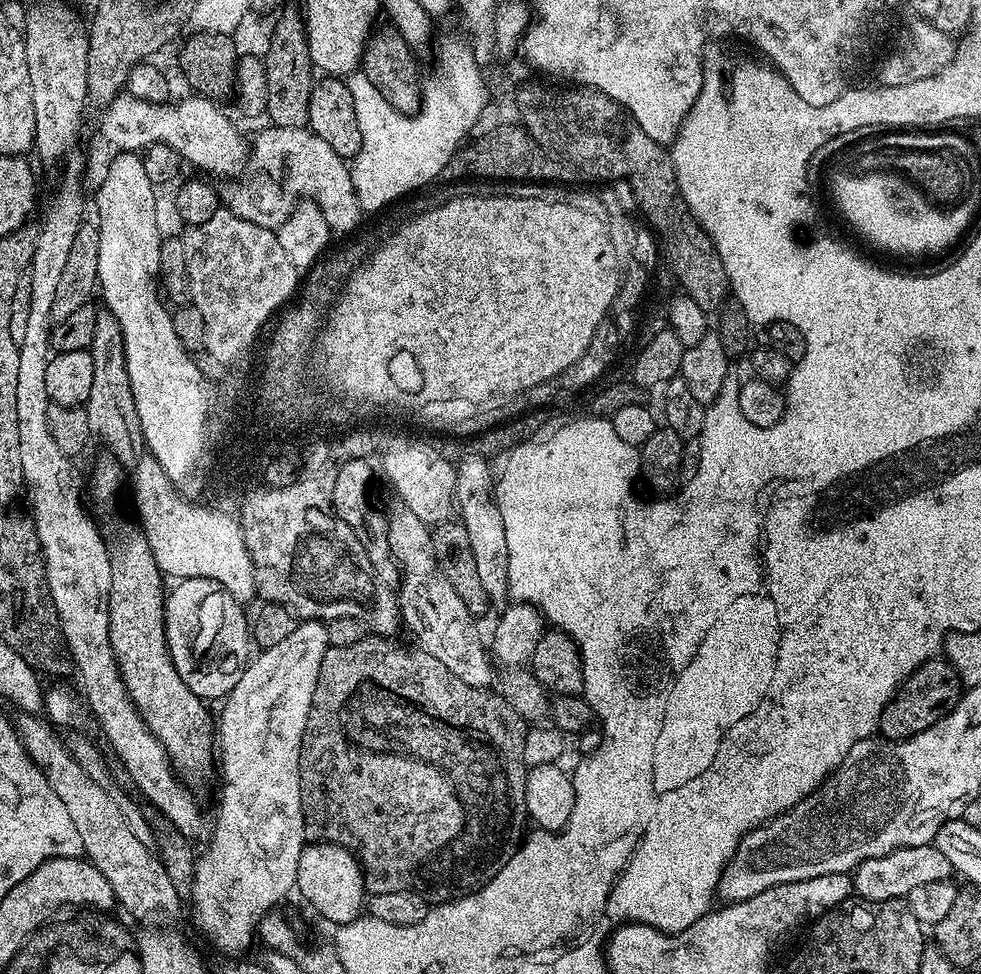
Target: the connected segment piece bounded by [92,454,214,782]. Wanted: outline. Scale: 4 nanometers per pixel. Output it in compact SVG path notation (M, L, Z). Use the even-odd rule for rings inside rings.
M104 454L92 470L92 496L97 500L94 519L102 527L104 545L110 554L110 574L112 575L112 593L108 603L110 614L110 642L114 650L114 658L120 666L120 673L127 686L130 698L138 710L140 717L148 724L148 729L162 742L173 768L185 781L204 780L208 771L214 768L214 716L208 713L209 705L201 700L178 674L174 662L170 658L170 650L166 642L166 626L164 625L164 601L166 599L165 577L154 562L154 554L150 542L143 531L135 523L127 525L120 518L120 508L112 499L120 492L120 483L124 480L125 469L115 456Z

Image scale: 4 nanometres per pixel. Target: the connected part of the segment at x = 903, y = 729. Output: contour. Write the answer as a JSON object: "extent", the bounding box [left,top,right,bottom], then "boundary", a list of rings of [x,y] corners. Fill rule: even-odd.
{"extent":[879,658,962,742],"boundary":[[[933,658],[918,666],[904,679],[903,684],[896,689],[890,702],[880,715],[879,735],[889,742],[908,740],[914,734],[934,726],[960,700],[962,685],[960,675],[946,658]]]}

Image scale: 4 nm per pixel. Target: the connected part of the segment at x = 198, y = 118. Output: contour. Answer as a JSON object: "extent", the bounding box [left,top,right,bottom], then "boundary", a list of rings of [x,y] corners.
{"extent":[100,94,250,177],"boundary":[[[121,94],[107,101],[105,108],[108,109],[100,120],[100,132],[106,143],[113,144],[116,150],[124,154],[139,153],[152,144],[169,144],[179,154],[181,161],[188,163],[189,160],[194,167],[206,172],[225,172],[228,176],[239,177],[249,163],[250,144],[247,139],[244,141],[243,134],[232,125],[231,118],[220,107],[217,101],[199,94],[188,94],[185,100],[178,101],[176,105],[172,105],[172,102],[152,103],[129,94]]]}

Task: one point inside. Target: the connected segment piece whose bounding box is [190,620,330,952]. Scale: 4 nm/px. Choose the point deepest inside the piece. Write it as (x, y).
(252, 861)

